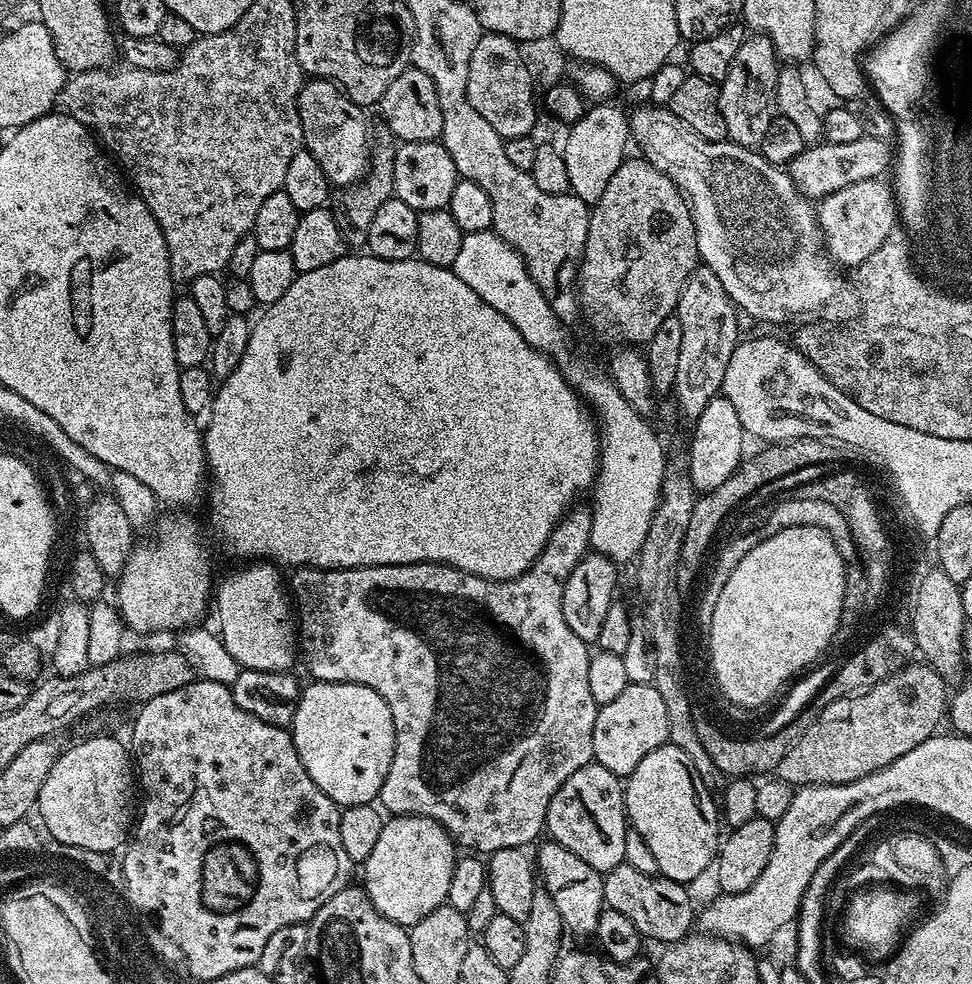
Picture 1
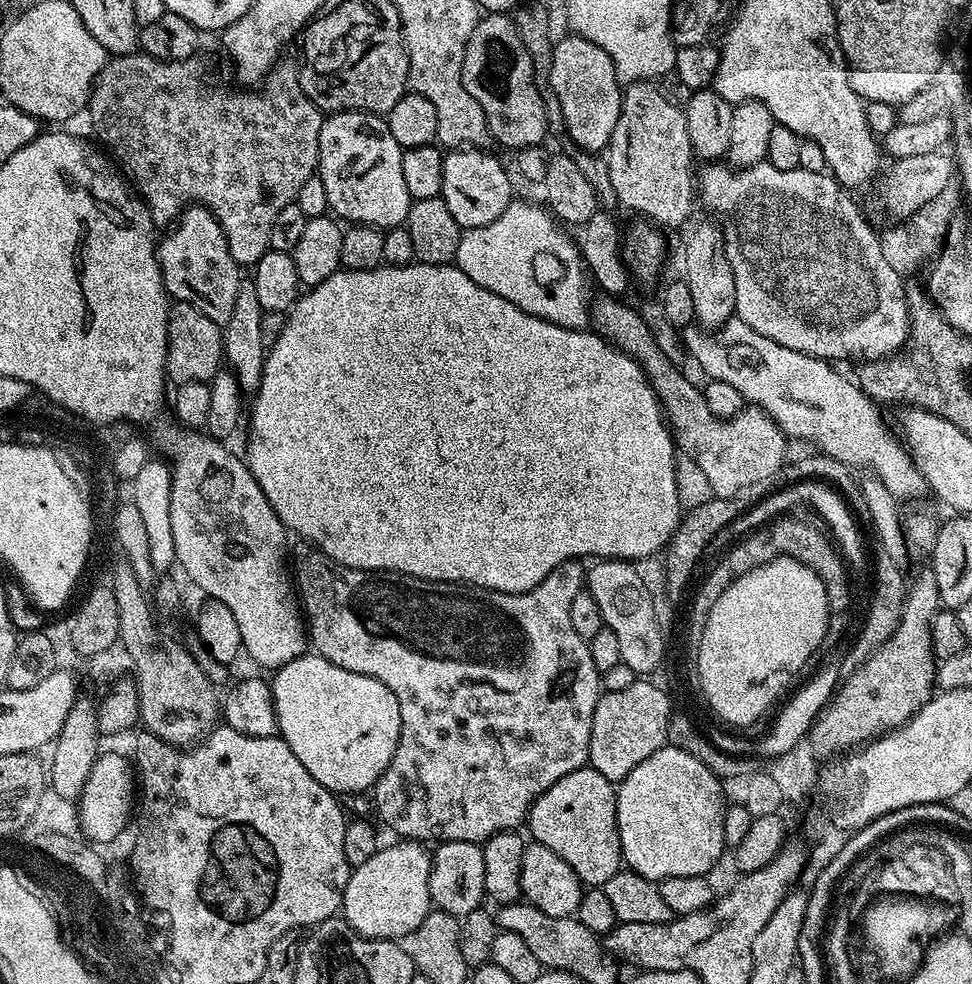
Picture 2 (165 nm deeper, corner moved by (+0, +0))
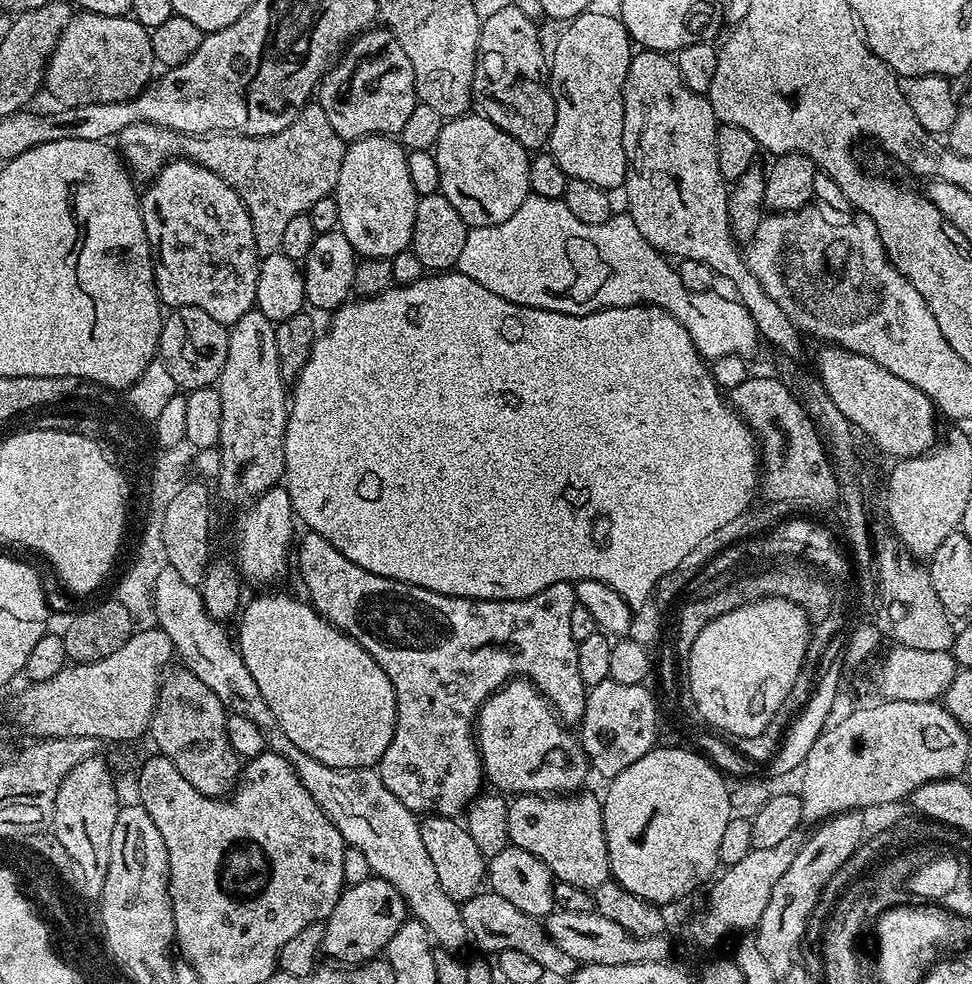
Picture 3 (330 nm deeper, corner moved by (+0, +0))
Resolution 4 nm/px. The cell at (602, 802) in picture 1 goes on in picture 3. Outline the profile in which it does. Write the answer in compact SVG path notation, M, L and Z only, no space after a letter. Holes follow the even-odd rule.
M580 790L575 794L517 795L508 805L508 842L511 847L530 850L534 858L546 862L553 877L562 884L595 890L612 874L604 829L604 805L599 795L591 796L588 790Z

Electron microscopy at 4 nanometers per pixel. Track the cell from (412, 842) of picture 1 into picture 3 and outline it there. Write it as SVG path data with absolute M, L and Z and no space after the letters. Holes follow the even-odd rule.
M373 878L347 885L324 924L323 955L333 956L336 959L333 961L344 966L365 964L367 960L377 959L409 916L402 894L398 894L390 882Z

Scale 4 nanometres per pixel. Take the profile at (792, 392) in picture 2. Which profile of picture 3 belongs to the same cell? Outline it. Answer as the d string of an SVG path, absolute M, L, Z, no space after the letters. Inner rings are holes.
M529 195L506 218L506 222L498 222L494 226L469 228L466 246L462 246L455 271L466 274L466 278L474 278L478 286L498 294L498 298L506 298L506 302L514 302L531 308L541 308L551 312L561 312L567 316L585 316L607 308L625 308L635 304L655 304L666 310L690 334L694 346L700 351L705 361L711 362L726 354L738 354L751 357L756 348L758 335L751 318L745 314L739 316L722 316L722 296L718 290L695 292L682 286L679 271L670 265L669 257L659 252L654 246L642 238L628 214L613 214L601 225L590 225L579 221L564 204L563 199L551 200L541 196Z

